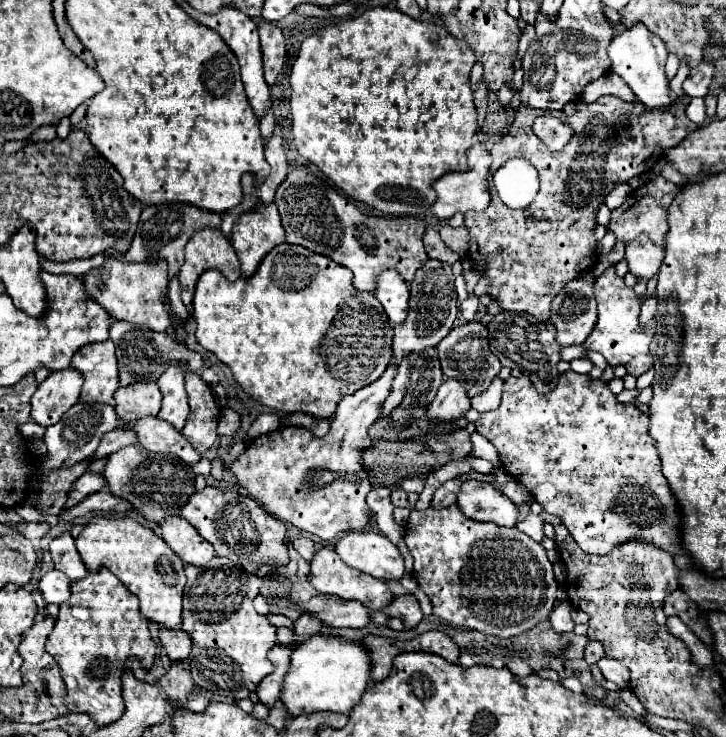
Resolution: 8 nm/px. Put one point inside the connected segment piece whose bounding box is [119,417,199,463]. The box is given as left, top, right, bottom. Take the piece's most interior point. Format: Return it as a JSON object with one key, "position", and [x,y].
{"position":[153,435]}

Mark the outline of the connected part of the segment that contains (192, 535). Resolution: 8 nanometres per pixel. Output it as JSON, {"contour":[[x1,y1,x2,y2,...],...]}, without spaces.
{"contour":[[175,515,167,521,161,521,159,525,165,543,181,557,185,565,195,565,203,569,215,557,211,545,207,545,207,541,203,541,203,537,195,533,193,525,187,519]]}

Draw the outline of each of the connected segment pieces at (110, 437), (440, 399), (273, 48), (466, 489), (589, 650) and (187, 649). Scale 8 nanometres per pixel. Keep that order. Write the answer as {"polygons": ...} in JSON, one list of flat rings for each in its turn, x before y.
{"polygons":[[[113,429,101,439,101,443,95,451,95,459,105,459,111,453,119,451,121,447,127,447,133,443,135,443,135,437,131,437,131,433,123,433,123,429]],[[447,379,431,401,427,419,433,423,455,423,457,419,465,417,469,409,471,399,467,397,463,385,459,385,459,379]],[[271,23,259,25,259,37,261,37,261,51,263,51,265,81,271,87,275,83,277,73,281,71,285,63,285,39,281,29]],[[465,481,455,503,459,505,461,513,473,521,491,521,505,527,513,527,519,513,513,501,509,501,489,483,479,481]],[[589,641,587,647,585,647,585,661,587,661,589,665,593,665,593,663,597,663,601,657,605,657,603,645,601,645,599,641]],[[159,629,159,641,167,651,171,663,187,661,191,653,191,639,181,629]]]}

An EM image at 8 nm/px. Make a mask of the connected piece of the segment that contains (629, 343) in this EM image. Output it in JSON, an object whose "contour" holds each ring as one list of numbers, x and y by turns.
{"contour":[[609,267,595,283,595,297,599,305,599,319,593,329,593,333,583,343,585,349,601,353,611,367,623,365,627,367,627,373,633,377,639,377,641,373,649,371,653,367,653,357,649,353,649,343,653,335,645,333,645,327,639,325,639,313,643,299,635,295,631,287,623,283,621,277,617,277,615,267]]}

